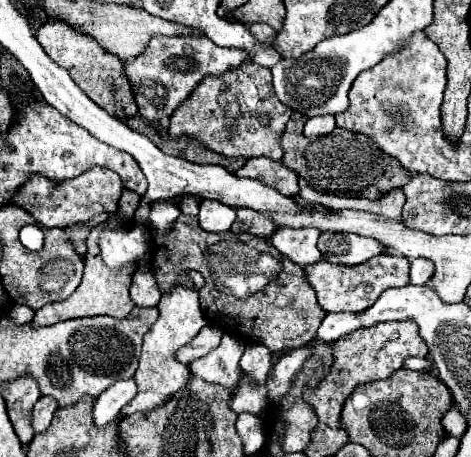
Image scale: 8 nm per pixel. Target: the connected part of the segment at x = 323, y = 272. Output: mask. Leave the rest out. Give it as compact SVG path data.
M377 255L357 267L339 267L329 265L327 261L319 261L315 265L307 265L305 279L315 289L317 299L323 301L323 309L331 311L365 311L369 305L377 301L377 297L389 287L409 285L409 263L405 257L393 255Z

